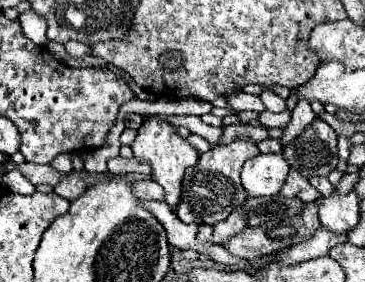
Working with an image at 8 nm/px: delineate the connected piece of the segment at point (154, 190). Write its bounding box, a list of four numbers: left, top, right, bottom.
[133,180,165,200]

